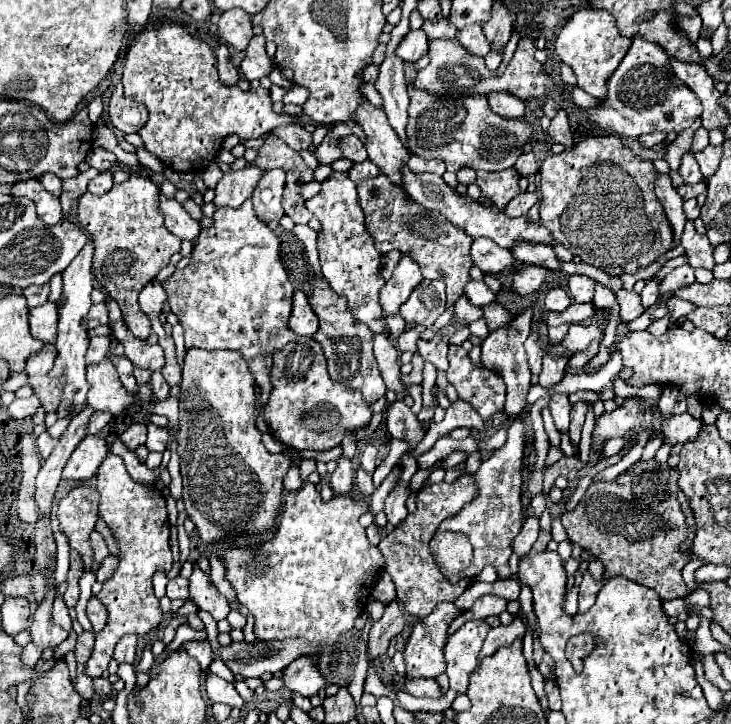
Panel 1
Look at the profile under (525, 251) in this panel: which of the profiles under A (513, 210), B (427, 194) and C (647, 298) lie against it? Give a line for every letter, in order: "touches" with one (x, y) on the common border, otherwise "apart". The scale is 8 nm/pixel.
A: apart
B: touches (531, 243)
C: apart

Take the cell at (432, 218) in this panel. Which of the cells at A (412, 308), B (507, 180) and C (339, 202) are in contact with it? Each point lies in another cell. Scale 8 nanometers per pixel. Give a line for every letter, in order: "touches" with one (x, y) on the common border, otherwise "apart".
A: touches (445, 286)
B: apart
C: touches (364, 222)

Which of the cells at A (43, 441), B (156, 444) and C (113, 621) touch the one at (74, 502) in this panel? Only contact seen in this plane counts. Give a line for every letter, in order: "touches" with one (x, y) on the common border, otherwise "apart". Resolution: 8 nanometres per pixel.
A: apart
B: apart
C: touches (99, 501)

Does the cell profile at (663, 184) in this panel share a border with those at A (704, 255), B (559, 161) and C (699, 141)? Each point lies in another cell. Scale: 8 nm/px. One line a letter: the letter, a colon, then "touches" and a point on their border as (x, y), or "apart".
A: touches (682, 231)
B: touches (663, 210)
C: apart

